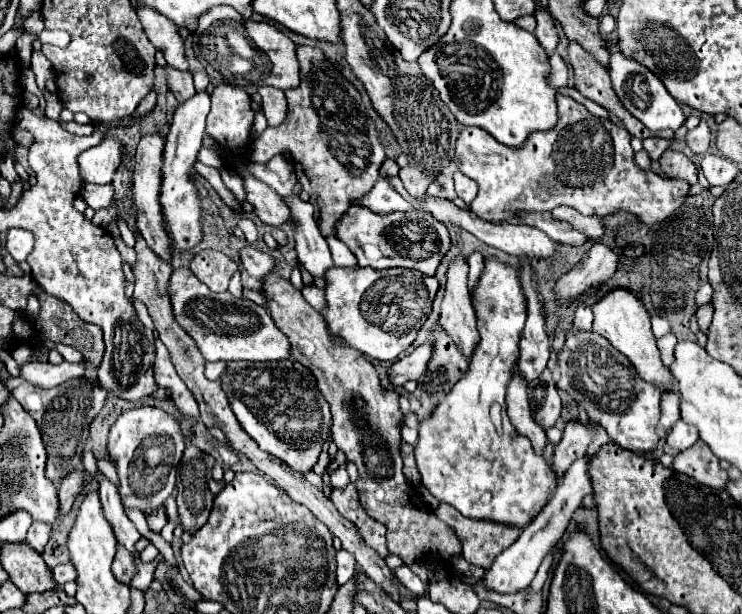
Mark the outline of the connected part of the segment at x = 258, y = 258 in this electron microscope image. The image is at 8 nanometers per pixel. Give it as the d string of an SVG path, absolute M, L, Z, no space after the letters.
M246 246L240 250L240 260L242 260L242 266L246 268L246 272L250 276L254 276L256 280L262 280L266 274L270 274L274 270L274 258L252 246Z

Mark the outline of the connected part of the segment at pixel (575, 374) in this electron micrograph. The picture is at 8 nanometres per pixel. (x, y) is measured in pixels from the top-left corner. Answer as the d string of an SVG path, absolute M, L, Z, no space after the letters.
M570 330L566 344L558 352L560 380L558 388L576 400L588 414L592 424L602 426L610 440L634 454L644 454L656 448L656 424L660 418L660 388L642 380L630 360L618 352L606 338L596 332Z

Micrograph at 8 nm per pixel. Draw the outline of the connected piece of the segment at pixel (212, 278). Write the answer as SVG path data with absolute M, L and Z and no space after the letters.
M202 250L192 258L190 270L212 292L224 292L228 290L228 282L238 266L218 250Z

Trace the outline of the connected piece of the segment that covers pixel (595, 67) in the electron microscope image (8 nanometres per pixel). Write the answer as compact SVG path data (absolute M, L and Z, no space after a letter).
M570 42L568 44L568 56L570 56L570 66L574 68L574 88L584 94L586 98L598 102L604 106L610 114L618 116L626 130L636 136L636 138L648 138L648 136L660 136L660 138L674 138L672 130L662 130L662 132L650 132L646 126L640 124L622 104L618 104L618 98L614 96L614 90L610 88L610 78L608 70L580 44Z

